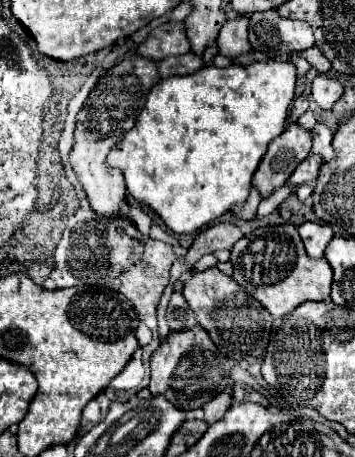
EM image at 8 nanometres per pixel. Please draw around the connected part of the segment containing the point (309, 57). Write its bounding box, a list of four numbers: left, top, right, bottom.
[301,46,331,74]

